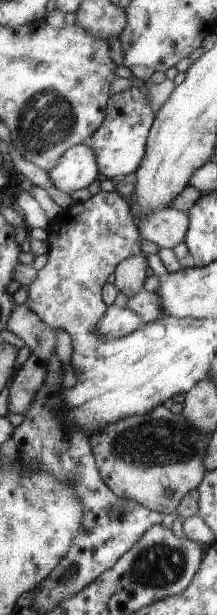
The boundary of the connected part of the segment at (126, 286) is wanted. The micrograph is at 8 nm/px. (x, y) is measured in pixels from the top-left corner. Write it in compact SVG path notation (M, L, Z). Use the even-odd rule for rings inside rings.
M143 253L128 257L116 265L115 287L128 298L144 289L147 279L147 258Z

